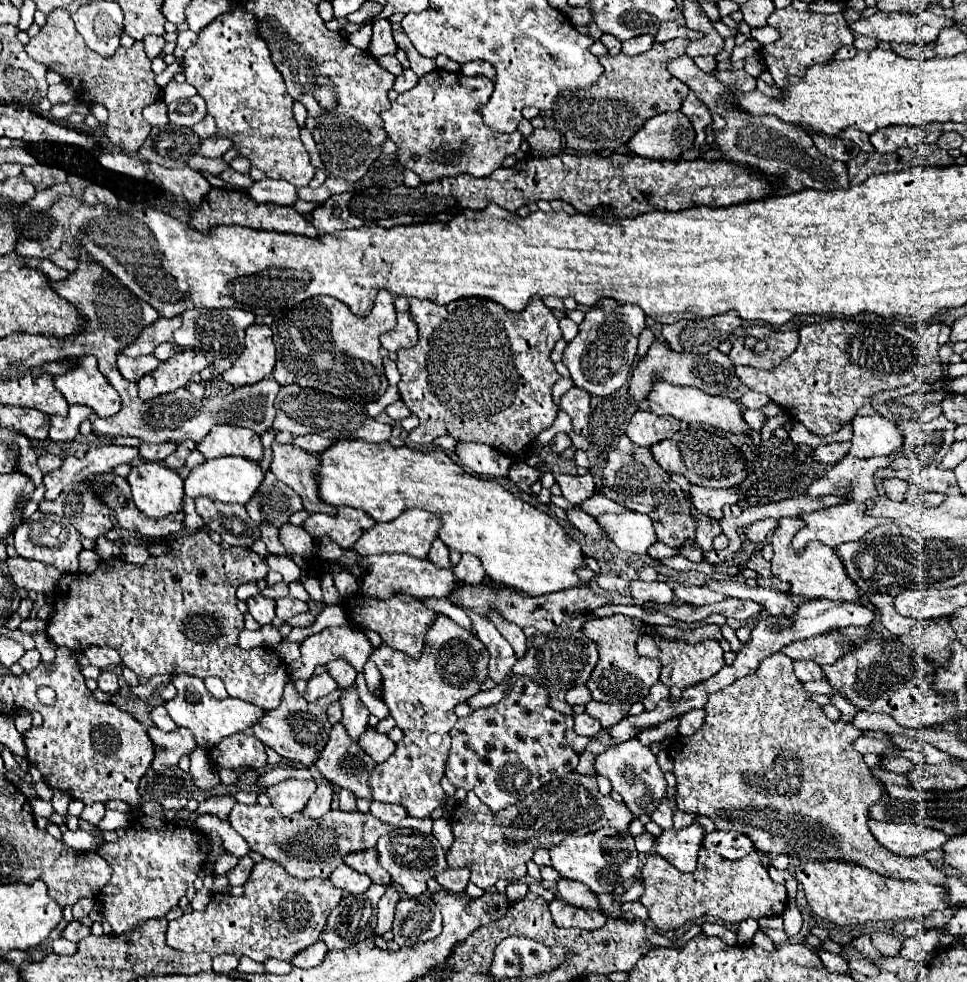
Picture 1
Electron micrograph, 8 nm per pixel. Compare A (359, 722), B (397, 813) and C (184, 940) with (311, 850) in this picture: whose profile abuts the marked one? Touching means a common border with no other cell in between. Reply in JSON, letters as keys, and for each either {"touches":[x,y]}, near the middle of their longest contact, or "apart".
{"A":"apart","B":{"touches":[379,819]},"C":{"touches":[294,875]}}

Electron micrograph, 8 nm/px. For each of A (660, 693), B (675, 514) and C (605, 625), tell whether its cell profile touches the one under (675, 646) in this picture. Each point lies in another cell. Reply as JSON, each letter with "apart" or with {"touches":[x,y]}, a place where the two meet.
{"A":{"touches":[667,686]},"B":"apart","C":{"touches":[649,657]}}

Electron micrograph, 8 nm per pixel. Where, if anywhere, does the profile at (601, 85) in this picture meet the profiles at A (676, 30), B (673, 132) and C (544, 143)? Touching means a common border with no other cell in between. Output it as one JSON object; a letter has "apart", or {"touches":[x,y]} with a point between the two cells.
{"A":{"touches":[672,39]},"B":{"touches":[645,122]},"C":{"touches":[562,137]}}

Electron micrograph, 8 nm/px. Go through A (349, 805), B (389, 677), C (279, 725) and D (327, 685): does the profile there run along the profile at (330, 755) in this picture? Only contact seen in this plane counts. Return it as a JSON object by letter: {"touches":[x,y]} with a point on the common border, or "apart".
{"A":{"touches":[349,791]},"B":{"touches":[368,782]},"C":{"touches":[323,747]},"D":"apart"}

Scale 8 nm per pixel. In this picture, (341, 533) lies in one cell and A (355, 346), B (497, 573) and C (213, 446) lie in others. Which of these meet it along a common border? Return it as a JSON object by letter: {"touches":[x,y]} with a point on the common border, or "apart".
{"A":"apart","B":{"touches":[359,509]},"C":"apart"}

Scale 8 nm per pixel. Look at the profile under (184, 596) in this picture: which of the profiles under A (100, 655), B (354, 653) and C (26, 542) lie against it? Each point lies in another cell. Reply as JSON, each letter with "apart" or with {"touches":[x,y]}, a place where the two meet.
{"A":{"touches":[104,646]},"B":{"touches":[287,672]},"C":{"touches":[69,572]}}

